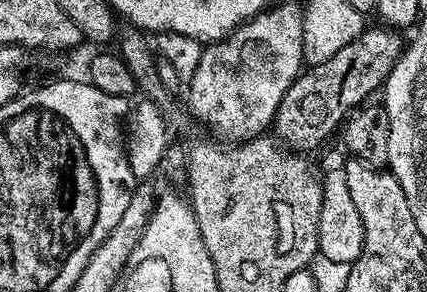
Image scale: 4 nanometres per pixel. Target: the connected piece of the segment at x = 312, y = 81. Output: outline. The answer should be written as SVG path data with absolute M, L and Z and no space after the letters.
M375 24L375 27L364 29L363 33L355 38L345 48L330 56L329 60L316 66L307 66L300 73L295 82L285 92L281 104L275 113L273 123L273 134L286 149L296 152L311 152L315 150L331 133L342 127L345 119L352 113L353 108L358 108L368 101L371 93L378 91L383 83L387 81L389 72L397 64L397 60L403 55L405 49L404 39L399 39L400 31L395 28L388 28L382 24Z

